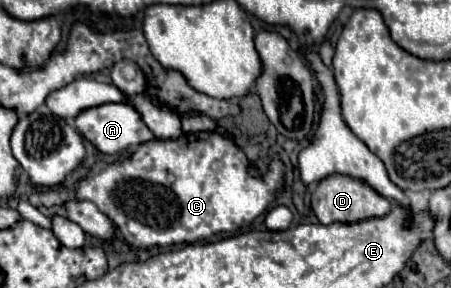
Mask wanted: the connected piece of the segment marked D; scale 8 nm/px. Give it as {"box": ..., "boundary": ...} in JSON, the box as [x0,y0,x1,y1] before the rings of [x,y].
{"box":[312,175,392,225],"boundary":[[[330,175],[324,181],[316,185],[316,191],[312,193],[312,211],[316,213],[318,221],[322,225],[332,223],[358,223],[366,219],[386,217],[392,209],[392,201],[380,197],[372,187],[368,187],[364,181],[346,177],[346,175]]]}

